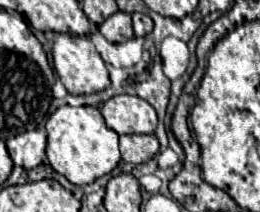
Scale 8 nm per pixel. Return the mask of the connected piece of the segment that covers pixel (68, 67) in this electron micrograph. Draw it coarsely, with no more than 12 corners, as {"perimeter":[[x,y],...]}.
{"perimeter":[[52,34],[52,58],[70,94],[104,90],[108,70],[88,36]]}

